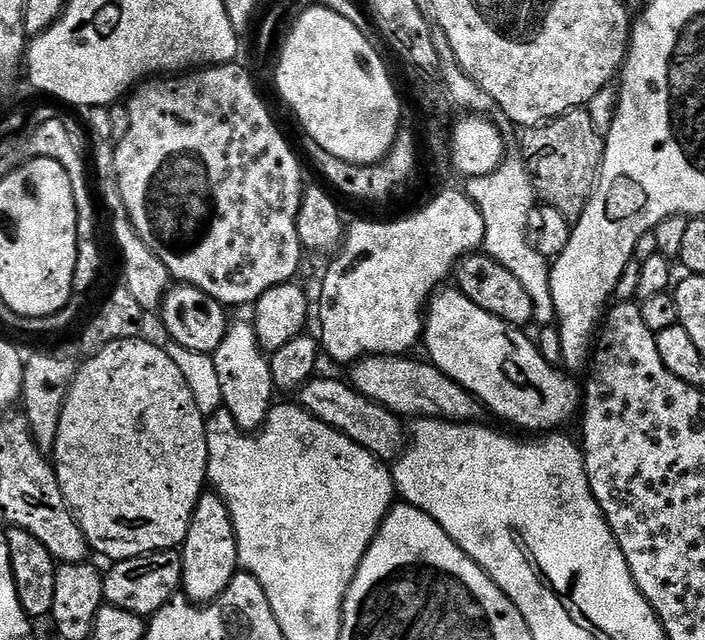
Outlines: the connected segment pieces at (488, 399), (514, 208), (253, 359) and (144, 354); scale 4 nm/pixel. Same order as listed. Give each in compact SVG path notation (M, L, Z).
M451 287L437 291L426 305L422 344L428 347L426 356L435 368L458 382L458 386L476 397L489 413L493 412L498 419L516 428L525 428L528 434L551 433L559 429L556 428L559 424L566 423L575 412L577 415L581 411L582 392L578 384L576 388L574 381L567 380L572 378L559 367L556 369L548 365L547 358L536 349L535 342L527 336L524 328L515 328L513 324L502 322L502 318L494 318L494 314L474 306L474 302L470 302L470 298L466 298L459 287Z
M509 155L490 174L474 176L467 181L468 196L476 203L482 218L486 222L486 234L482 245L487 255L495 258L499 264L506 266L534 302L534 320L538 325L555 325L554 294L550 294L549 257L538 254L528 241L528 223L532 209L537 207L536 187L532 184L532 175L528 173L528 165L519 155Z
M244 320L229 323L222 346L211 353L214 367L218 370L219 385L224 399L223 411L230 413L237 429L255 434L263 428L268 412L274 407L272 392L277 391L274 378L270 374L269 357L258 342L255 323Z
M145 338L115 340L105 344L94 356L87 357L77 367L76 376L68 391L68 397L62 410L62 422L58 426L58 438L54 453L54 467L60 489L68 508L80 524L82 534L86 534L88 547L93 553L105 556L108 562L129 560L135 556L145 556L151 552L176 550L183 545L186 534L190 530L190 522L201 496L206 491L208 479L208 435L204 429L206 417L203 416L186 384L181 370L167 356L165 349L159 344L151 344Z

